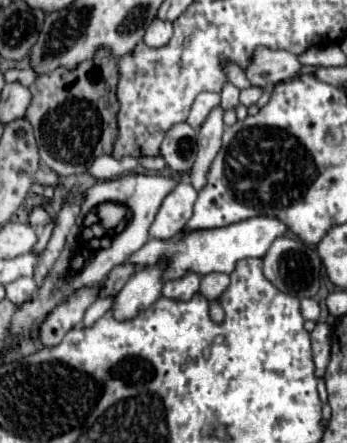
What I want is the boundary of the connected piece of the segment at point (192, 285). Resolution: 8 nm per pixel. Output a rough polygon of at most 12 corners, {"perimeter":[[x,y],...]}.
{"perimeter":[[187,271],[167,281],[163,295],[187,301],[199,291],[201,275]]}

